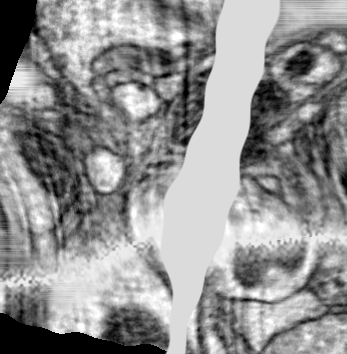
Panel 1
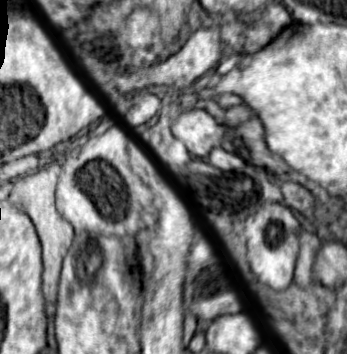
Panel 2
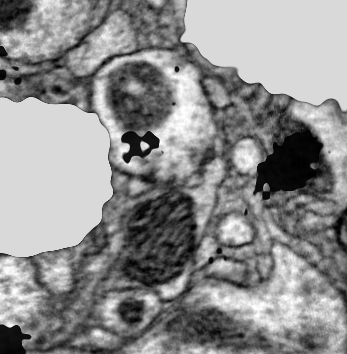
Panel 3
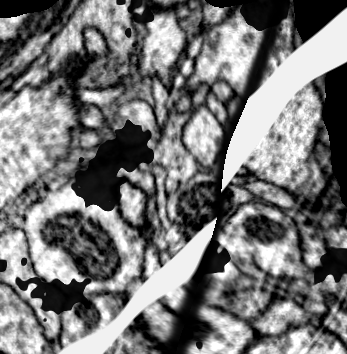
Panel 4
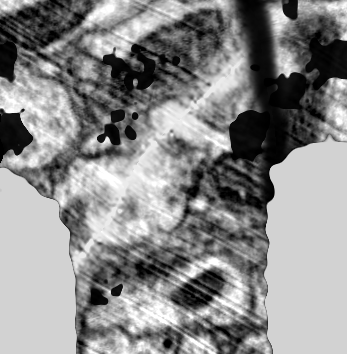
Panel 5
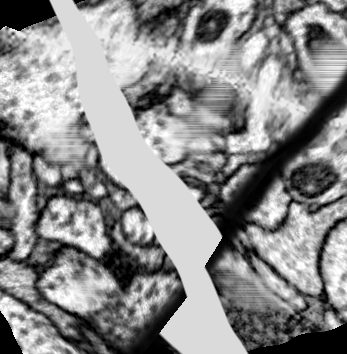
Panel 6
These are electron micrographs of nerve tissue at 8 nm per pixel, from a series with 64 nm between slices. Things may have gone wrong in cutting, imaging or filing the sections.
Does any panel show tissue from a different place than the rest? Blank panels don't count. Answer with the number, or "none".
none

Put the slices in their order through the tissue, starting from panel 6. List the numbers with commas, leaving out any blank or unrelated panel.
6, 2, 4, 1, 3, 5

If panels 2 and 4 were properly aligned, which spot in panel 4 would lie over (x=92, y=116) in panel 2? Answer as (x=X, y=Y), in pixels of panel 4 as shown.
(x=41, y=170)

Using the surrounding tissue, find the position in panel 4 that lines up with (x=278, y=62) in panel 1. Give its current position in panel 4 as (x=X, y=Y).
(x=259, y=209)

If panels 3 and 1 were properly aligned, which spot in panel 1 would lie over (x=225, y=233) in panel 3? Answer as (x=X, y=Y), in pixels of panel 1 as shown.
(x=149, y=97)

